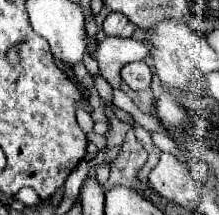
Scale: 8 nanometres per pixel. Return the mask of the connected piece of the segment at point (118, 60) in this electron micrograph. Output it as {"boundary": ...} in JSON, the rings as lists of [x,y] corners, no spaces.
{"boundary":[[[107,36],[103,42],[99,42],[95,60],[101,68],[101,76],[113,88],[119,88],[121,86],[121,78],[119,78],[121,66],[125,66],[127,62],[149,58],[151,50],[153,50],[153,46],[143,38],[135,40],[135,38]]]}

